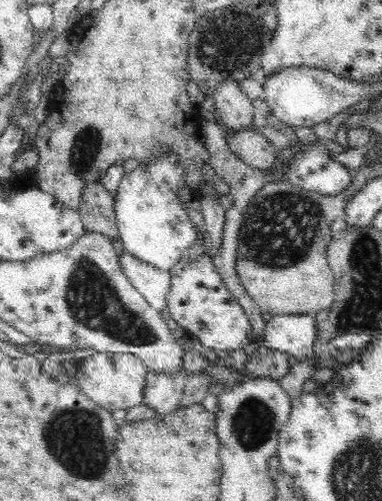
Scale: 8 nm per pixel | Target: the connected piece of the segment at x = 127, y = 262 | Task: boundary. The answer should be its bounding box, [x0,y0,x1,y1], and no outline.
[119,250,171,311]

